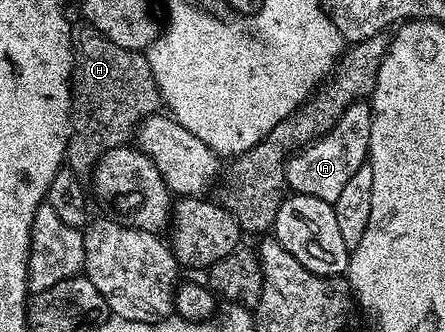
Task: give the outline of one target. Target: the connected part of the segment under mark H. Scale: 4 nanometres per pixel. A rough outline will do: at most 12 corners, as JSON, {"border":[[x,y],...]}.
{"border":[[71,30],[66,167],[80,178],[160,111],[143,52]]}

